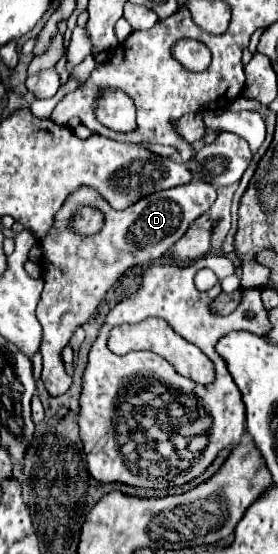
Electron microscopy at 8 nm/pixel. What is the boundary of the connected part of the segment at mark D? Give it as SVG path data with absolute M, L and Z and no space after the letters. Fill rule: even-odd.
M190 181L180 187L152 193L140 199L138 205L130 205L124 211L114 211L106 201L100 201L100 197L92 193L92 189L78 189L76 193L72 193L72 197L68 197L68 201L56 215L52 233L44 237L44 241L40 241L44 247L44 255L40 261L44 269L44 291L36 315L42 325L42 381L52 397L64 395L72 383L72 377L64 371L60 351L68 345L74 331L84 325L96 311L108 289L118 281L120 275L124 275L126 269L156 261L166 251L170 251L172 245L186 233L188 225L196 217L206 213L214 201L216 189L204 181ZM80 207L94 207L102 211L104 225L98 233L88 237L72 233L70 219L74 209Z

